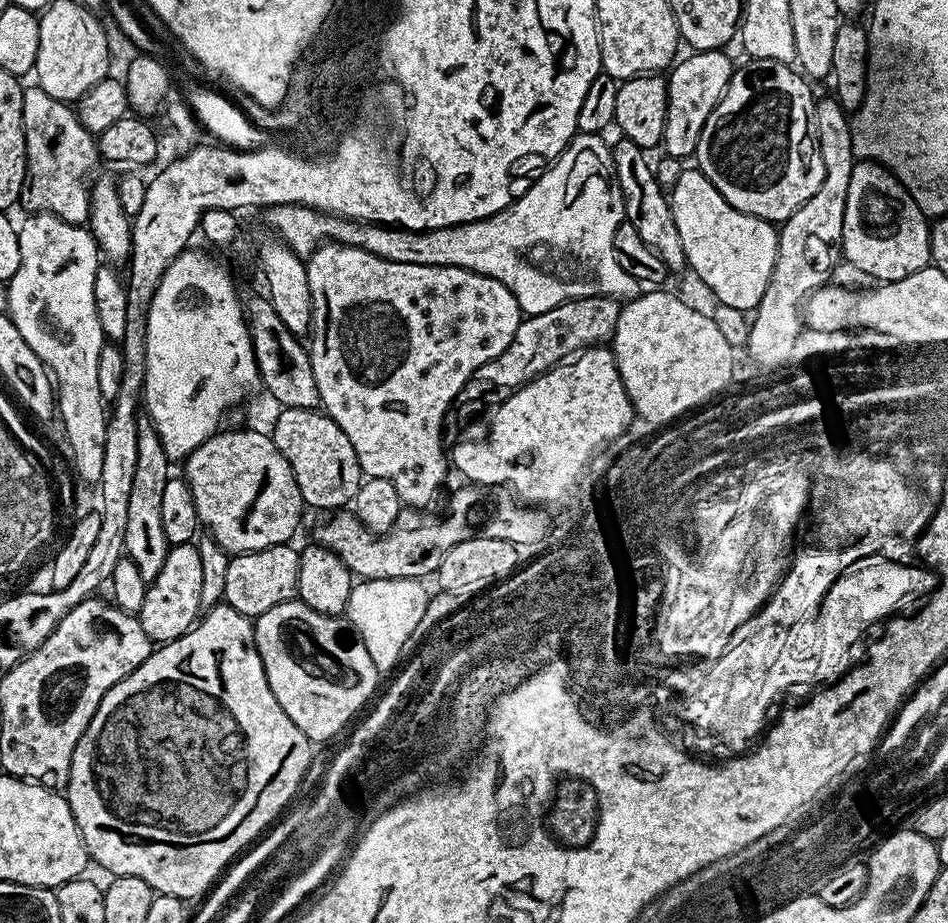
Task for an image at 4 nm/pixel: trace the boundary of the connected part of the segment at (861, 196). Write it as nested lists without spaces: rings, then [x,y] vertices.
[[[857,159],[850,174],[850,191],[846,193],[846,214],[842,222],[842,256],[858,271],[873,276],[873,281],[901,280],[929,267],[932,259],[930,224],[922,209],[916,207],[914,198],[904,188],[872,188],[872,168],[873,161]]]

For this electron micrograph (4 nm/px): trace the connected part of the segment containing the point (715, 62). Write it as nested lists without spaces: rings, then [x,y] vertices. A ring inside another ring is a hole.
[[[724,50],[693,51],[688,54],[692,56],[686,57],[684,61],[681,59],[667,73],[668,101],[662,141],[663,155],[688,158],[695,153],[698,138],[702,134],[702,126],[706,126],[706,118],[710,118],[714,106],[724,96],[724,91],[728,89],[728,83],[734,71],[734,63],[732,64],[731,58],[726,53],[727,51]]]

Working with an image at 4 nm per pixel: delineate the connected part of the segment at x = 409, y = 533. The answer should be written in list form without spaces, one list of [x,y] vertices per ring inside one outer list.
[[[401,507],[398,518],[385,532],[373,532],[367,524],[362,523],[359,516],[352,510],[340,510],[332,516],[314,536],[315,543],[321,544],[323,548],[329,548],[346,566],[351,570],[353,577],[361,581],[366,580],[420,580],[431,574],[439,573],[442,566],[442,558],[458,546],[458,542],[467,540],[473,535],[474,528],[467,524],[465,513],[441,511],[441,516],[435,516],[432,510],[421,510],[419,508]]]

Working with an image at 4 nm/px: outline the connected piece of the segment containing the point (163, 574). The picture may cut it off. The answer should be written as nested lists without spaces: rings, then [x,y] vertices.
[[[195,543],[173,544],[169,547],[166,562],[162,562],[158,578],[154,578],[148,584],[142,610],[138,613],[142,630],[146,630],[146,634],[157,645],[166,644],[192,631],[192,625],[202,612],[200,599],[205,571],[205,557]]]

